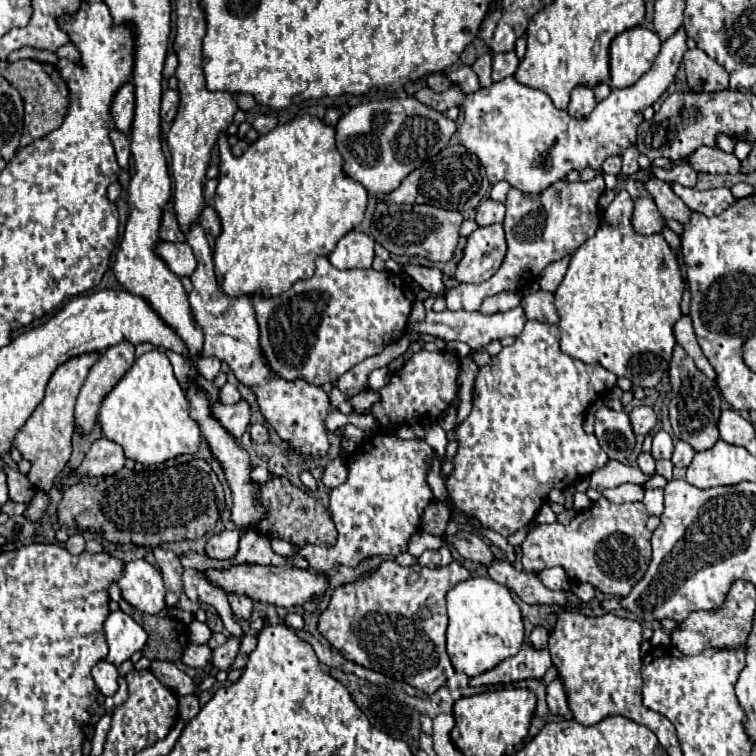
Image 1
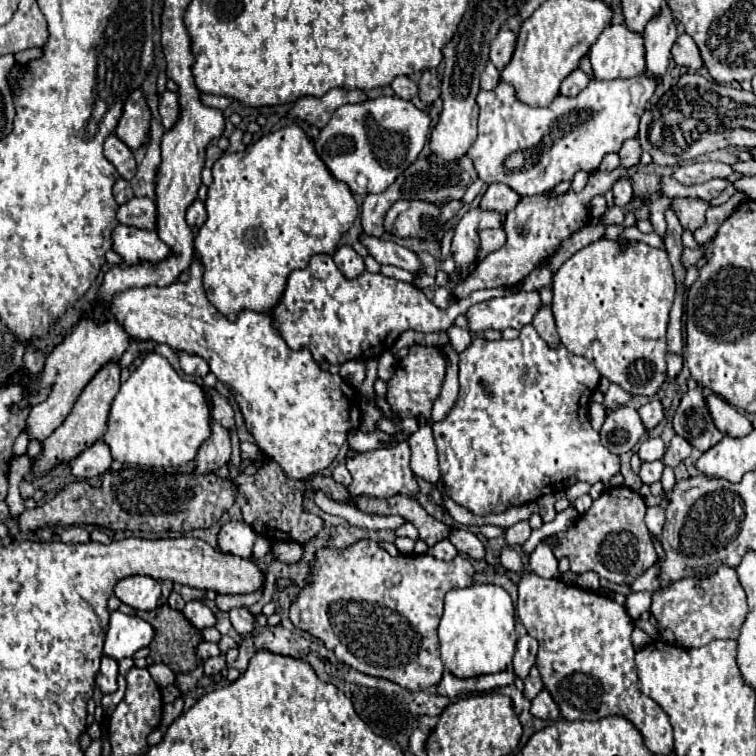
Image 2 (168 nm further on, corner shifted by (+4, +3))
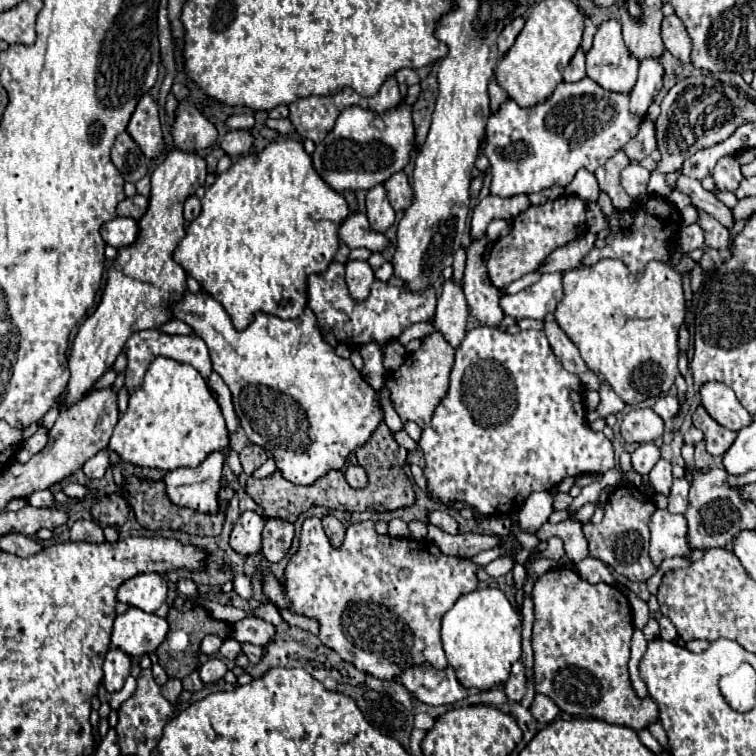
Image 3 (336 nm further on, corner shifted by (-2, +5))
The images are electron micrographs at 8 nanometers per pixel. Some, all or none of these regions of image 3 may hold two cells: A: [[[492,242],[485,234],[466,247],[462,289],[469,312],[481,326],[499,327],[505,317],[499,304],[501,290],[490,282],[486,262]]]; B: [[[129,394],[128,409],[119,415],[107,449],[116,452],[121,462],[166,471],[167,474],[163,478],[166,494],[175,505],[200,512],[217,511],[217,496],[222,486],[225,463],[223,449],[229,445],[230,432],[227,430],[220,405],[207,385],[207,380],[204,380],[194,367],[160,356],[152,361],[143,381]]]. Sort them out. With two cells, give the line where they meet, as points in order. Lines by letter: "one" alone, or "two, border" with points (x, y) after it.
A: one
B: two, border (222, 451), (214, 450), (210, 452), (196, 466), (181, 466), (167, 472)

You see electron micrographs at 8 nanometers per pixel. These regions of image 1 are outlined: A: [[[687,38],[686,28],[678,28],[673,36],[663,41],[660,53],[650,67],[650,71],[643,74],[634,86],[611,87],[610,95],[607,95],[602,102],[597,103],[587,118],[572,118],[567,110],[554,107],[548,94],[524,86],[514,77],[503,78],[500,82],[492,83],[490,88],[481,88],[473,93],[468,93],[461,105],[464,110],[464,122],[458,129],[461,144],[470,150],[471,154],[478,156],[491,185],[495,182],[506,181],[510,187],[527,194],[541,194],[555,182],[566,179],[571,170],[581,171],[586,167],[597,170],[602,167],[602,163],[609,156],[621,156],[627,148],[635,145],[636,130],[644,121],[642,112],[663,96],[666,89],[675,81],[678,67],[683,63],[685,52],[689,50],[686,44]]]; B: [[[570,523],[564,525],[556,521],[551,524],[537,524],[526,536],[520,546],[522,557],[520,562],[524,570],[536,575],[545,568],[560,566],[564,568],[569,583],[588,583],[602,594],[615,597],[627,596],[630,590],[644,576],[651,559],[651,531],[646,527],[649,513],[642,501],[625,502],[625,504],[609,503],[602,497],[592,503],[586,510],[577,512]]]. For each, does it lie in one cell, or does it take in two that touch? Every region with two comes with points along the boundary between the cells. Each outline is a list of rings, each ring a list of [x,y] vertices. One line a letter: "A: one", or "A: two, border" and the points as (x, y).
A: one
B: one

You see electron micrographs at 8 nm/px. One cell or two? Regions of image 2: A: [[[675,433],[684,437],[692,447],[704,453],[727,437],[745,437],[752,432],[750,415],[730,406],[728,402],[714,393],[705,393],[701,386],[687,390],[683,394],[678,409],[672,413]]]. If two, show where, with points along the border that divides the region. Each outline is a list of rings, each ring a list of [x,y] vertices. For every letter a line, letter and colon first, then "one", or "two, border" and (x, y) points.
A: two, border (706, 393), (704, 396), (705, 404), (711, 420), (724, 436)

